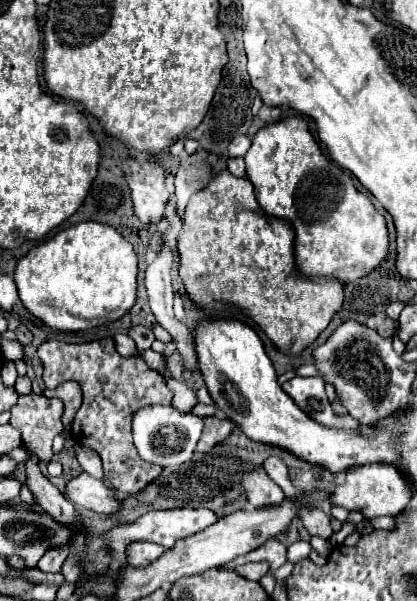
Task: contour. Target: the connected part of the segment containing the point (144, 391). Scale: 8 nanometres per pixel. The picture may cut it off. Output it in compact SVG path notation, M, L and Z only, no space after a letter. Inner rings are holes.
M112 337L84 345L70 345L58 339L50 339L38 347L38 357L44 365L42 379L46 389L56 389L64 381L76 381L82 387L82 405L70 425L72 439L78 445L94 449L100 455L104 479L110 481L114 489L128 495L142 493L144 487L160 475L162 467L140 459L132 445L130 419L132 413L144 405L170 405L172 391L168 389L166 379L160 373L152 371L140 355L122 357L114 349Z

